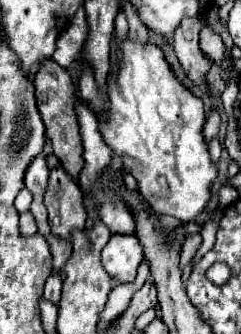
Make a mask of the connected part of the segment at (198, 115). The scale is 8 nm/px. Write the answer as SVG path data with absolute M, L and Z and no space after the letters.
M127 37L121 41L123 61L117 63L117 71L113 71L107 79L107 99L99 89L93 69L85 65L79 69L79 95L89 107L97 113L101 125L101 135L111 151L123 161L125 171L129 171L139 187L139 193L149 203L149 207L157 215L169 215L179 221L195 221L201 215L211 199L211 185L219 175L217 163L209 155L209 145L203 137L205 125L205 105L199 97L195 97L173 73L171 65L167 63L163 49L155 43L135 43Z

